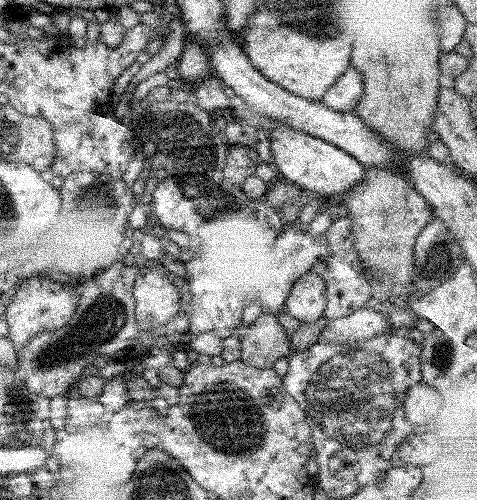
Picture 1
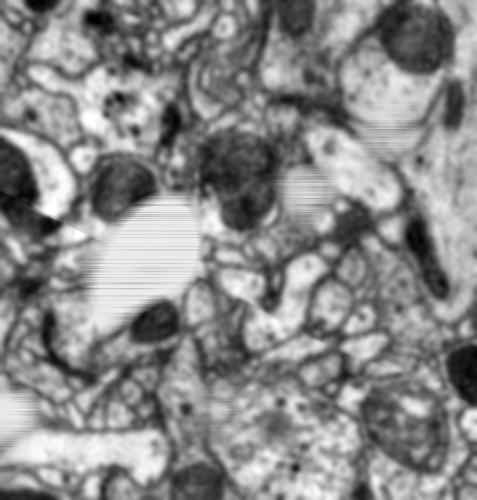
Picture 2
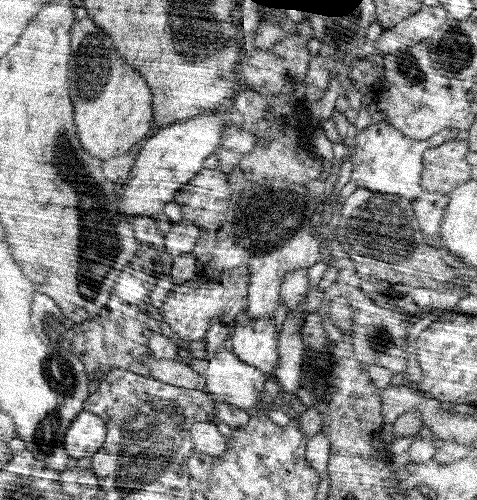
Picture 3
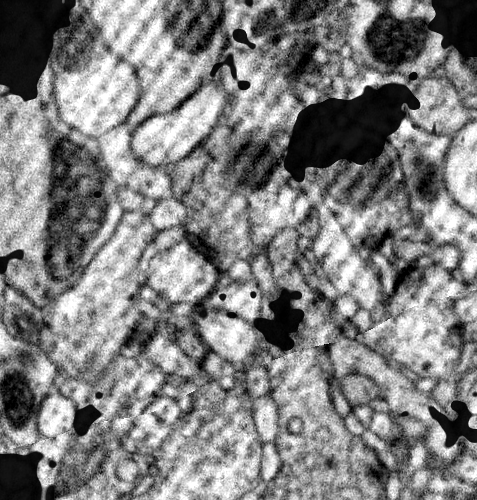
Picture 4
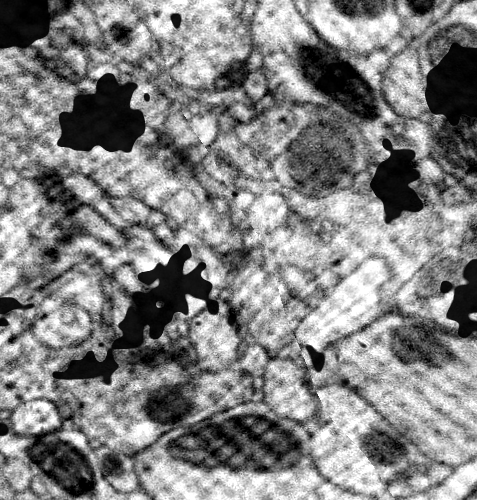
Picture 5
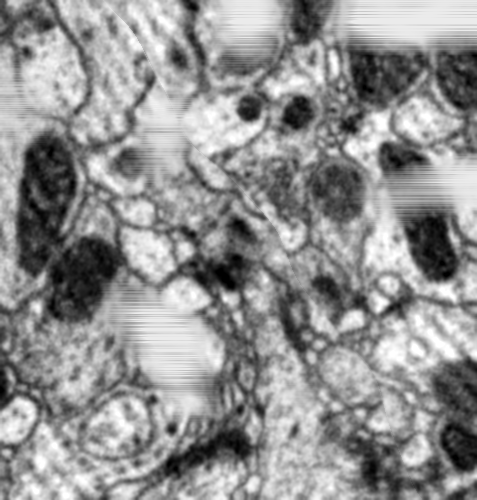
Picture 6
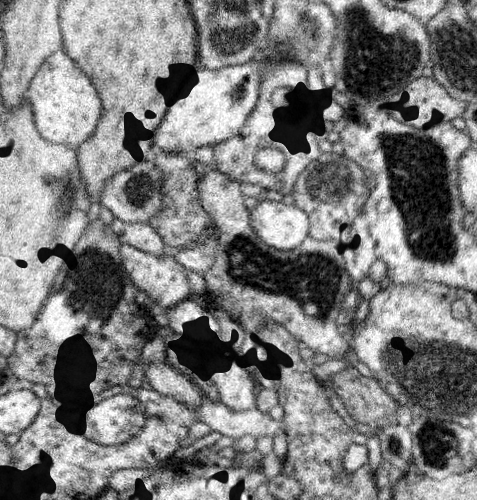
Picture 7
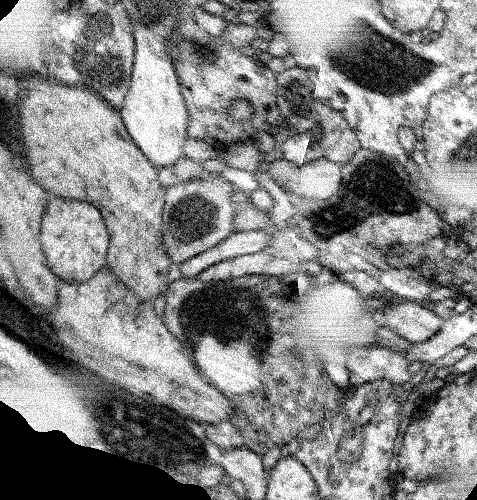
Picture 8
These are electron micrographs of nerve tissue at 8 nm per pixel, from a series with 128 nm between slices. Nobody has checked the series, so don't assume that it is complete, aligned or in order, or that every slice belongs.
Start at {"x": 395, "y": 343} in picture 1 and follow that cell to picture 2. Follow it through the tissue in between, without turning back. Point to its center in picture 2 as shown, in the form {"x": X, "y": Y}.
{"x": 413, "y": 448}

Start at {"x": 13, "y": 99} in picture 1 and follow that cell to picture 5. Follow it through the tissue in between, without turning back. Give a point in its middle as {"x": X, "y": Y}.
{"x": 300, "y": 68}

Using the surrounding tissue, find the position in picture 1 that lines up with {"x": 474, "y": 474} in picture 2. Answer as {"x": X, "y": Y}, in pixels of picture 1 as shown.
{"x": 422, "y": 457}

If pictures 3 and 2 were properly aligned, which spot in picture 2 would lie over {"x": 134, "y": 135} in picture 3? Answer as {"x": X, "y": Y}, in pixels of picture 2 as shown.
{"x": 367, "y": 116}

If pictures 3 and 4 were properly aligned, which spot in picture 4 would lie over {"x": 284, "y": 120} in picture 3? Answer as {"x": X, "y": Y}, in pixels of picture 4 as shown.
{"x": 258, "y": 64}

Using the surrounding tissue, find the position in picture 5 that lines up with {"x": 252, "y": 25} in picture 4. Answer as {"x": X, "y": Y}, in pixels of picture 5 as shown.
{"x": 434, "y": 286}

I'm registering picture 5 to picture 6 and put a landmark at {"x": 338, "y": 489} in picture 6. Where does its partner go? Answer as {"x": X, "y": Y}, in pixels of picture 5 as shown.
{"x": 18, "y": 85}

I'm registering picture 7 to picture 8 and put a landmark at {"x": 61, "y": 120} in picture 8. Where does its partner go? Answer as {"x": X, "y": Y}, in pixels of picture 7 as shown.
{"x": 139, "y": 20}

